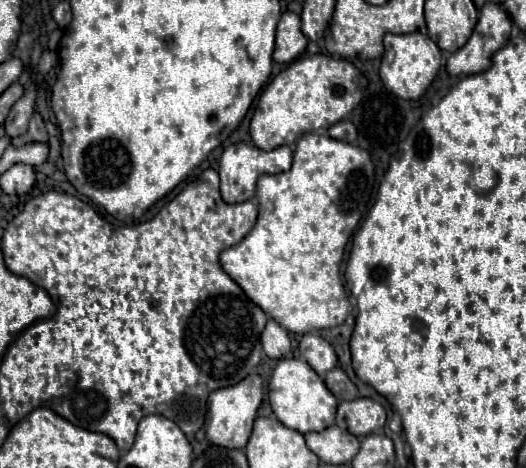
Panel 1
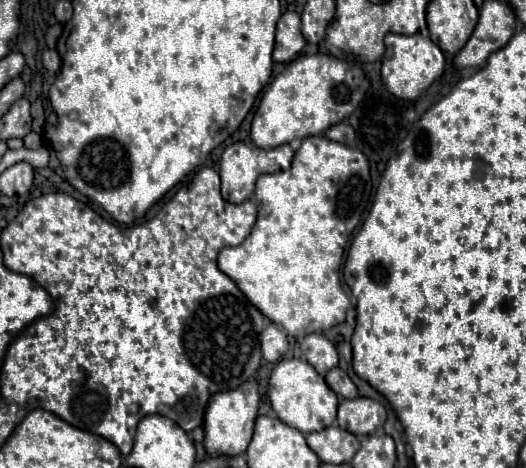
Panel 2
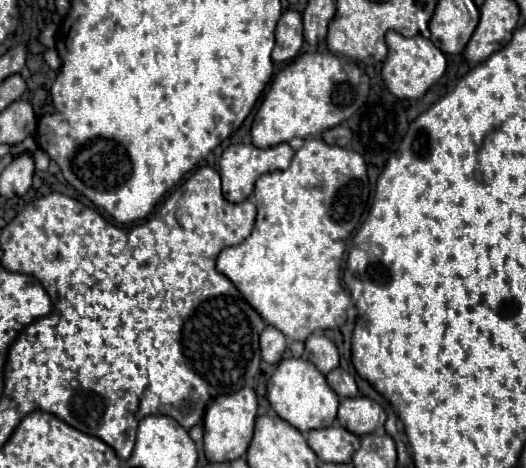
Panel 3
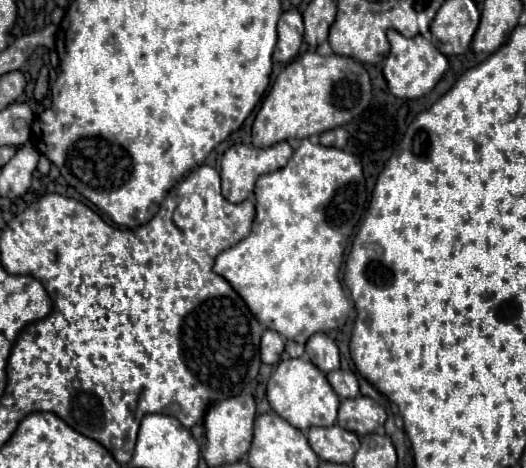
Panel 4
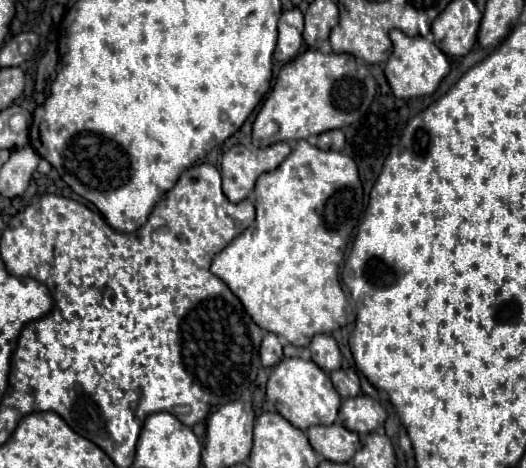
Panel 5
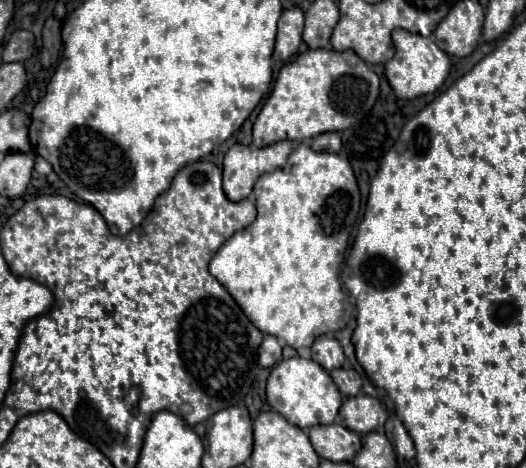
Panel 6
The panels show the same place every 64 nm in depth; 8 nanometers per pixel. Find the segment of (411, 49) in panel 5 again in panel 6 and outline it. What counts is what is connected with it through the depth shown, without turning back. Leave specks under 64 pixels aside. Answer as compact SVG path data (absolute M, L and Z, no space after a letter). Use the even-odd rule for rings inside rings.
M394 30L392 42L396 48L394 58L386 64L386 78L398 98L416 98L430 92L436 92L450 72L450 58L444 50L436 46L432 38L424 38L420 34L412 34L408 30Z

